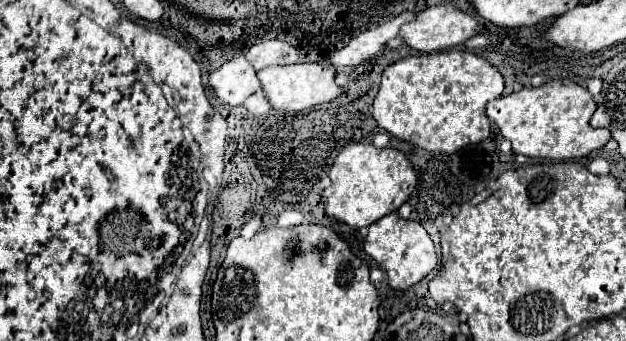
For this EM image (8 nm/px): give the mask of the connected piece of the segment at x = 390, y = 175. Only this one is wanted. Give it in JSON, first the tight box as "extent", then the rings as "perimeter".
{"extent":[322,143,416,229],"perimeter":[[[372,143],[346,145],[330,167],[328,177],[332,179],[332,185],[322,193],[326,215],[350,225],[352,229],[366,227],[396,211],[416,187],[416,173],[406,155],[394,147],[378,149]]]}

